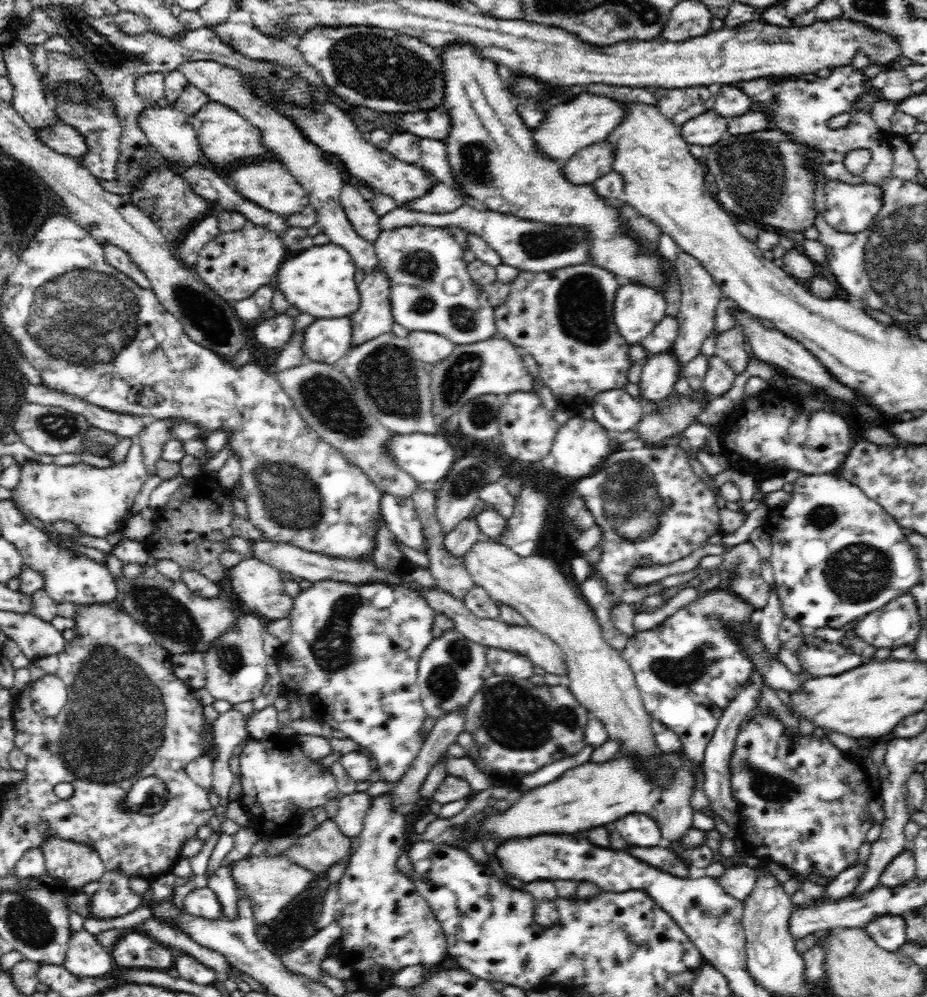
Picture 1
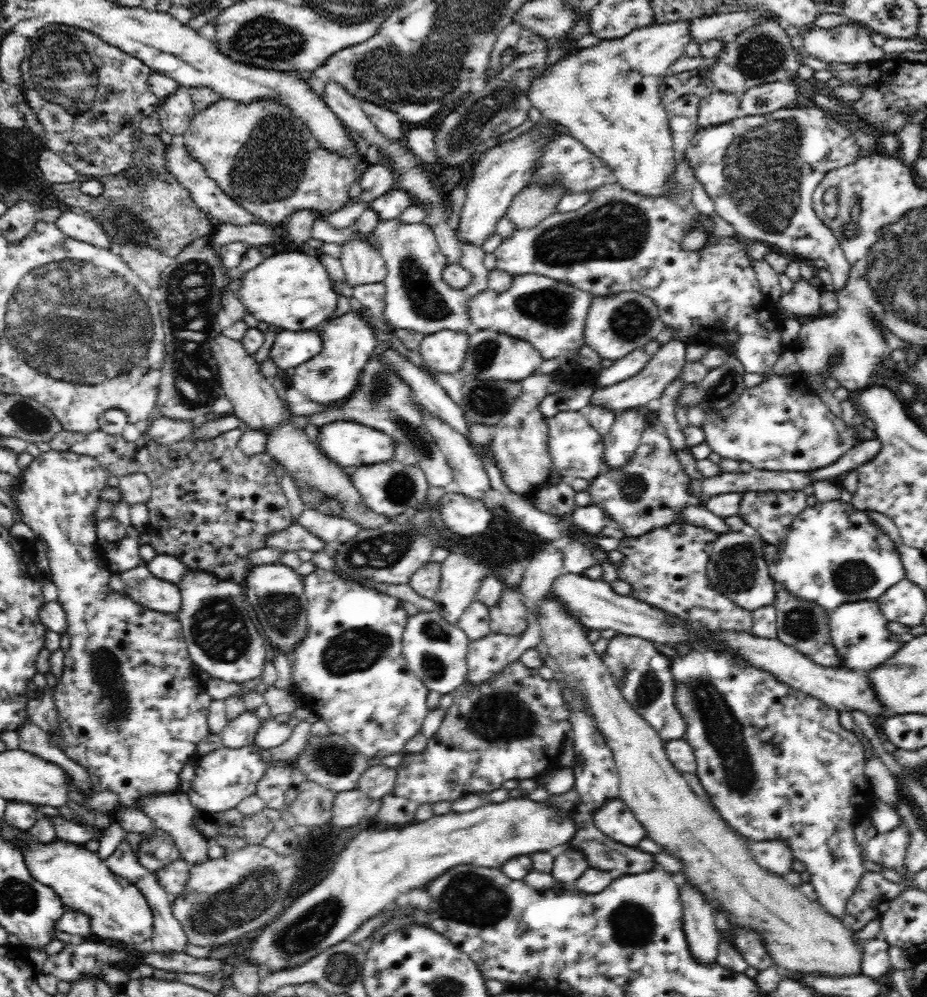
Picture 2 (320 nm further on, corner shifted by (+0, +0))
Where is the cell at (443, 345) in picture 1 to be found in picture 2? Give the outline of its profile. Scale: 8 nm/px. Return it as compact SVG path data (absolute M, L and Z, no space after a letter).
M442 330L426 335L419 347L423 362L436 372L454 374L462 368L468 352L469 334Z

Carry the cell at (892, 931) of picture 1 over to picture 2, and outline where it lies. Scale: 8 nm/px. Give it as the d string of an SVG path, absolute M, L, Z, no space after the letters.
M883 937L866 941L862 947L860 974L879 981L881 976L892 971L888 957L888 943Z

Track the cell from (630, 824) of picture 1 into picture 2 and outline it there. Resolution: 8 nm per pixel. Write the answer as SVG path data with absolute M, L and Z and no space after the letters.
M620 798L608 800L604 806L589 813L596 828L620 844L636 847L646 837L644 827Z

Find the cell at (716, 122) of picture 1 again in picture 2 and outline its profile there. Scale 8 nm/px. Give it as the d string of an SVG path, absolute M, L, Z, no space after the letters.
M716 90L699 102L697 121L701 128L724 124L742 117L741 102L737 93Z

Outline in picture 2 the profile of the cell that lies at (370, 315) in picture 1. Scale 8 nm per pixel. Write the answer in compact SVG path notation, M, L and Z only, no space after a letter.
M353 311L325 321L318 332L322 338L322 351L293 368L289 387L296 388L312 402L330 407L341 404L354 392L362 369L380 343L374 337L372 326Z

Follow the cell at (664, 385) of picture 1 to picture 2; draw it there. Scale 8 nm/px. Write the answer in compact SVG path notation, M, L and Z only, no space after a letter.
M628 409L615 415L611 431L603 436L603 462L610 469L621 469L634 456L639 447L642 430L652 419L642 416L640 409Z

